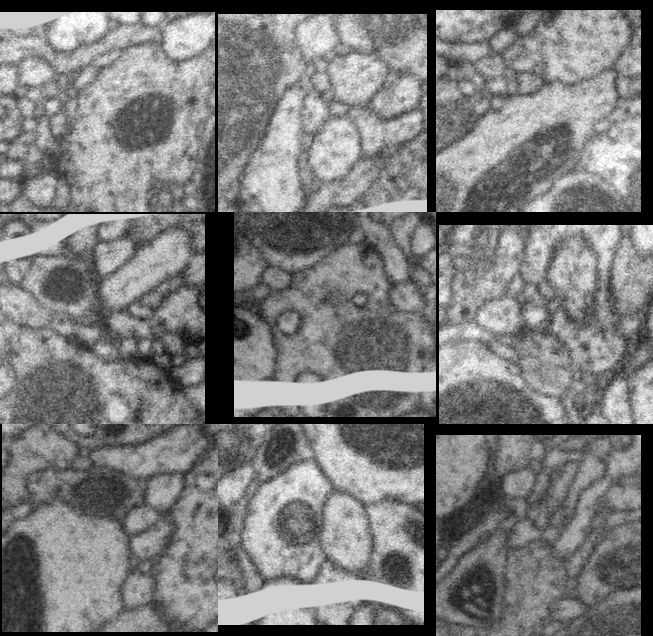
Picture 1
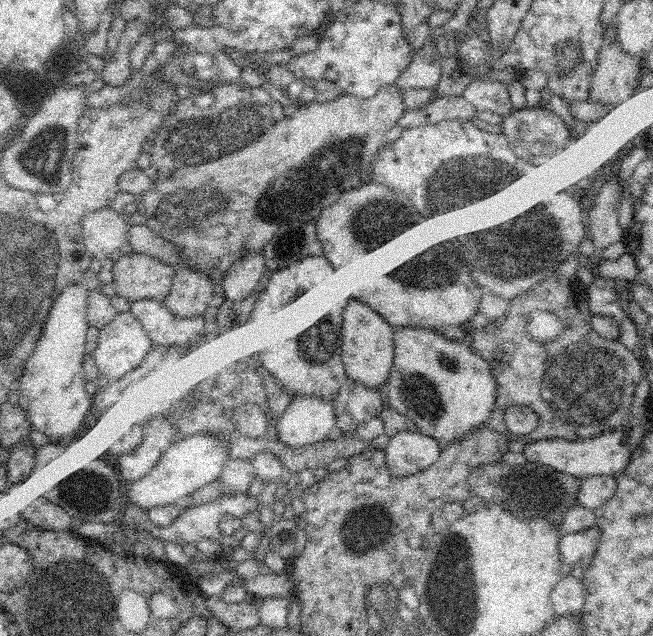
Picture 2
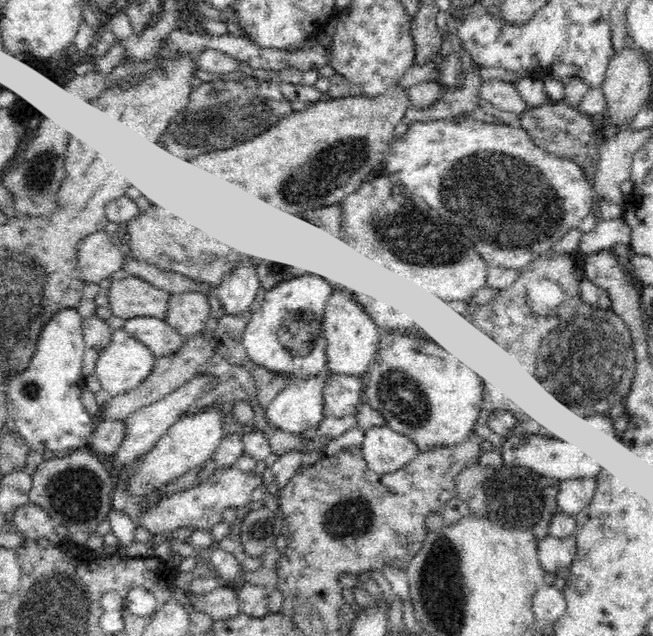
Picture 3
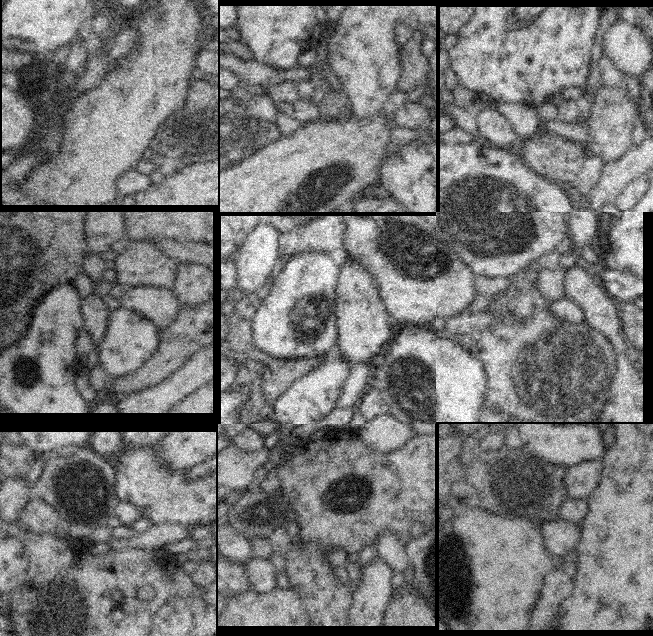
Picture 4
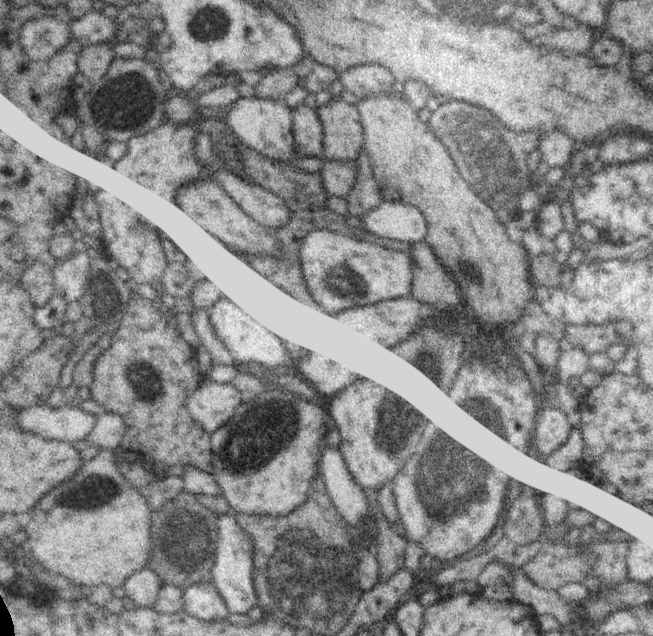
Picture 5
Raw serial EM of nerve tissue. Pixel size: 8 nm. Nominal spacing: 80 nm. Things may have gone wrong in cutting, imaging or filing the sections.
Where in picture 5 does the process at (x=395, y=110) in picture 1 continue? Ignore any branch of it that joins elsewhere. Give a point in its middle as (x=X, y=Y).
(x=338, y=177)

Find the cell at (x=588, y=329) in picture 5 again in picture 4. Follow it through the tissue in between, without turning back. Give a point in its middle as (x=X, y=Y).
(x=415, y=66)

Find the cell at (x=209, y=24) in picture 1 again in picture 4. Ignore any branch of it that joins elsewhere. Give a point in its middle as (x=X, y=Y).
(x=384, y=428)

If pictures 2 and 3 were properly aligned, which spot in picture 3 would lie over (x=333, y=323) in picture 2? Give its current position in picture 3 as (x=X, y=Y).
(x=316, y=325)

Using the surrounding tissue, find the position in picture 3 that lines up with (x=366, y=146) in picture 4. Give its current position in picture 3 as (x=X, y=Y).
(x=372, y=128)

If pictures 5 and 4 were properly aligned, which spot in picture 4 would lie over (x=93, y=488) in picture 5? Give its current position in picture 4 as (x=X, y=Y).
(x=447, y=569)

